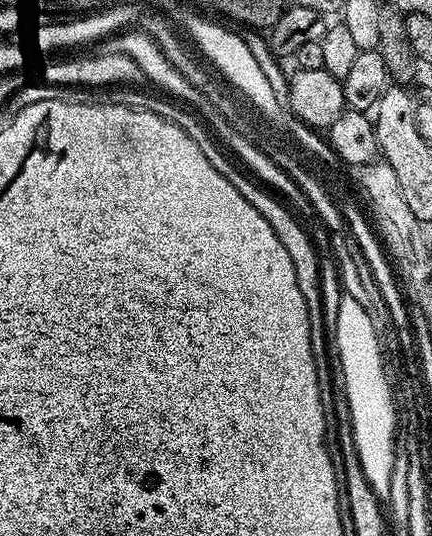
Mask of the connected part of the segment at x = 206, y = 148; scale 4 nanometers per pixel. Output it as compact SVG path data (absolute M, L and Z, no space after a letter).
M111 89L106 92L108 95L105 95L105 99L106 102L113 105L139 107L142 111L157 113L157 117L161 117L170 123L176 123L182 131L189 133L189 137L193 137L193 141L197 141L201 153L205 153L205 157L209 157L209 165L213 165L213 169L217 169L217 173L221 173L221 177L225 177L225 181L229 181L233 185L233 189L237 189L237 193L241 193L241 197L245 197L245 201L249 201L249 205L253 205L253 209L257 209L257 213L261 213L261 217L265 217L265 221L269 221L269 225L273 225L273 233L277 233L277 237L281 237L281 245L285 245L289 257L293 257L293 269L297 269L297 285L301 289L309 309L309 345L313 349L313 365L317 365L317 389L321 389L321 409L328 421L334 420L333 386L330 376L329 356L326 352L326 339L328 335L326 333L326 325L323 324L323 308L319 306L318 298L318 294L323 291L316 290L320 283L315 279L315 268L321 265L321 258L315 252L315 247L311 244L311 239L307 236L306 229L294 219L296 216L286 202L281 201L282 203L278 203L277 200L279 199L270 190L264 189L254 178L248 177L232 162L228 152L216 142L211 131L186 106L180 105L175 101L168 101L163 97L159 97L161 99L154 99L153 96L146 95L143 91L145 90Z

